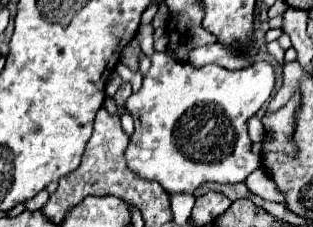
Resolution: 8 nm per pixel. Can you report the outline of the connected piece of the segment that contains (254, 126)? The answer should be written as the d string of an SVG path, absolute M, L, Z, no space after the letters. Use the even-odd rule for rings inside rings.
M252 117L252 119L248 121L248 131L250 131L250 139L252 139L254 143L264 137L264 127L262 127L262 123L260 123L258 117Z

